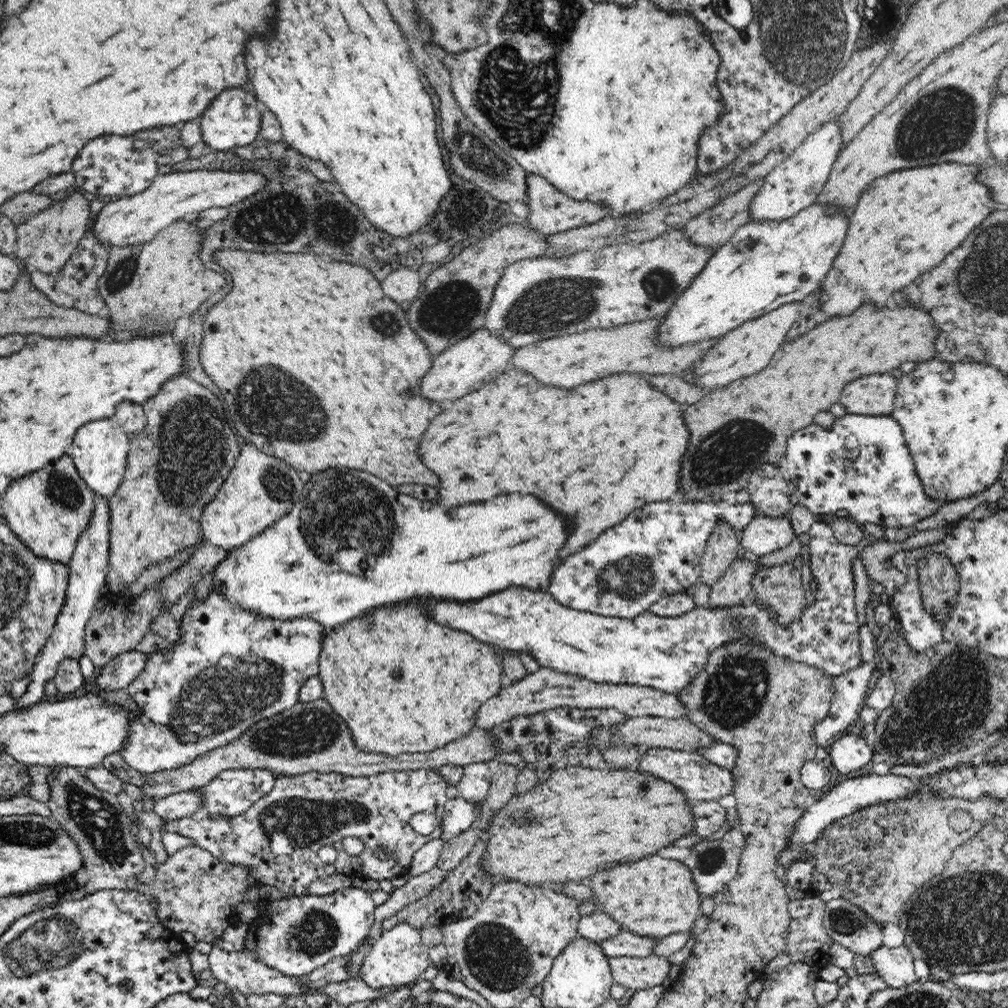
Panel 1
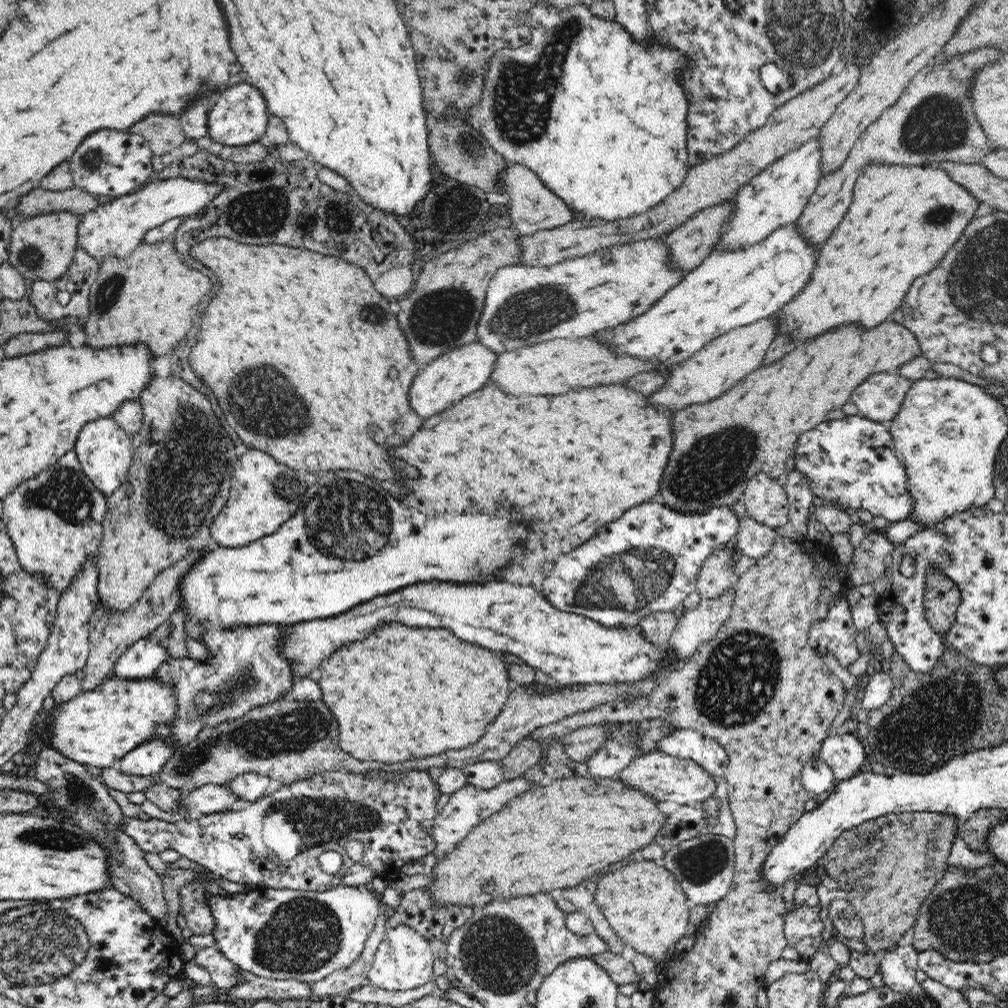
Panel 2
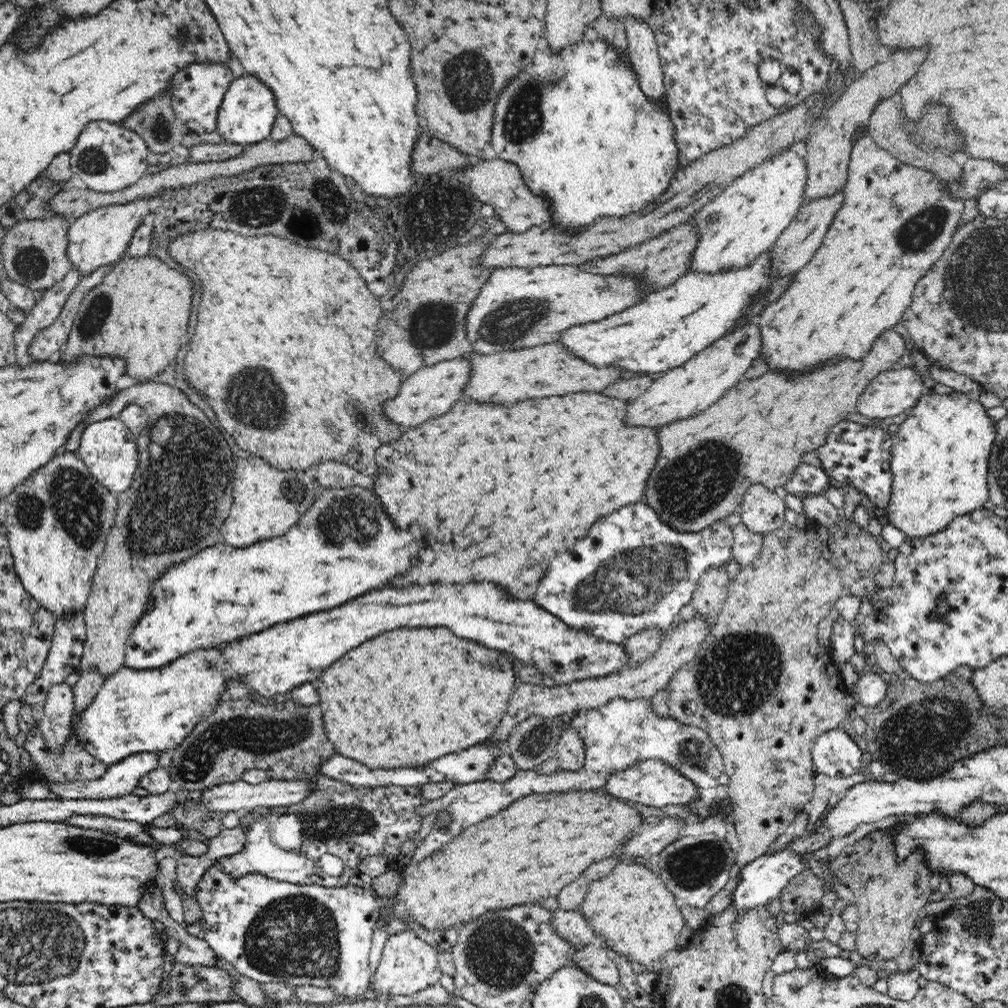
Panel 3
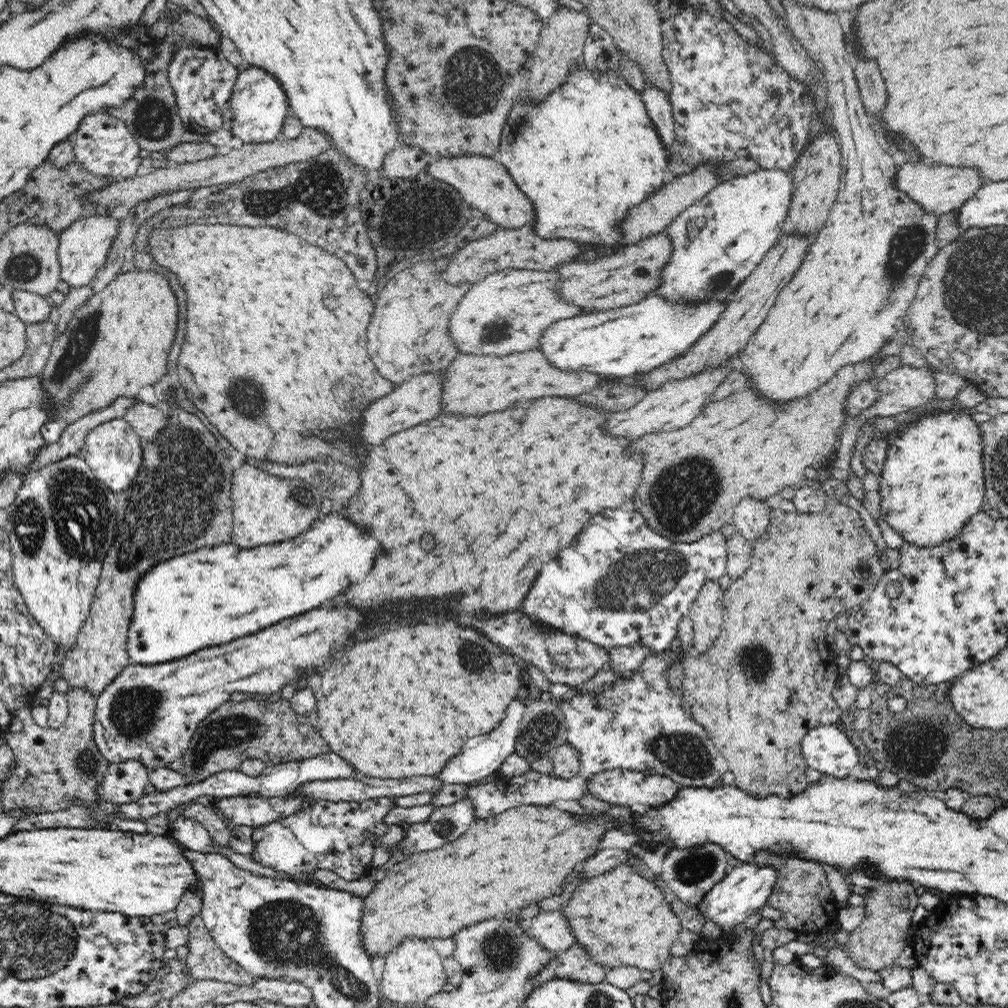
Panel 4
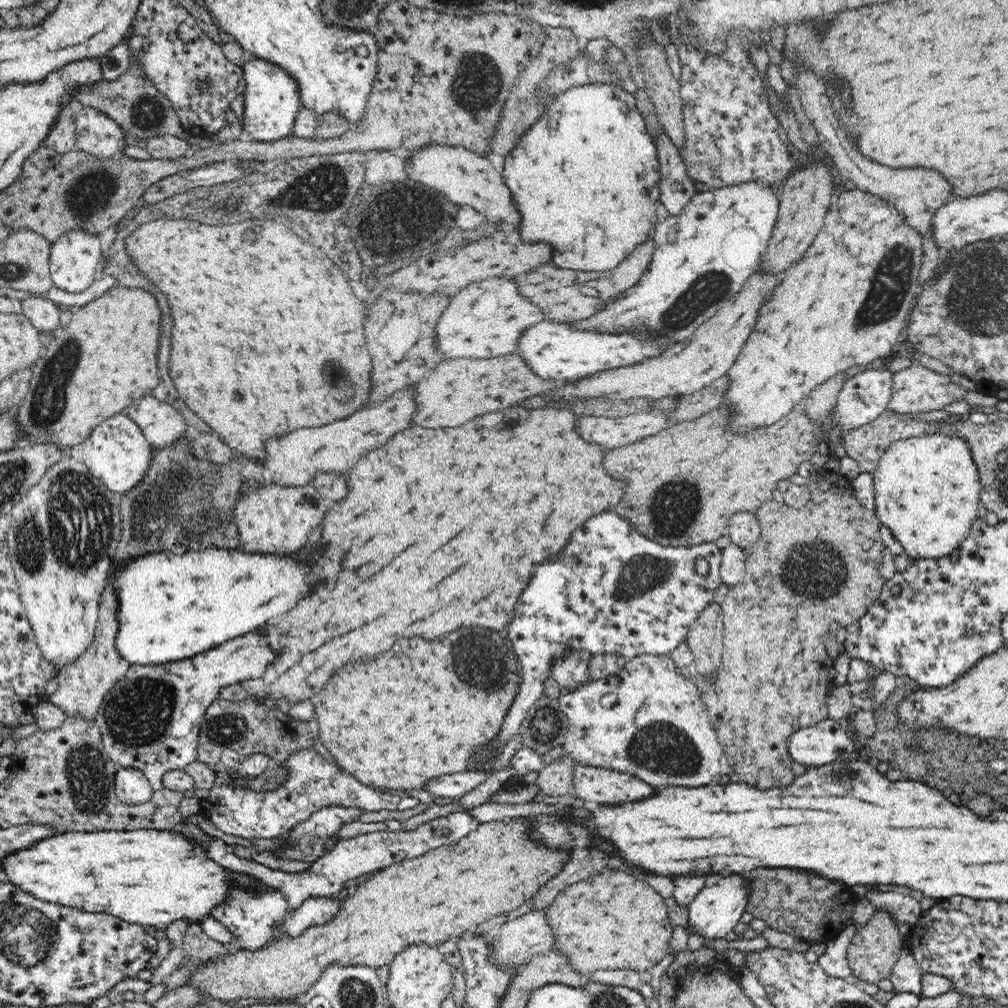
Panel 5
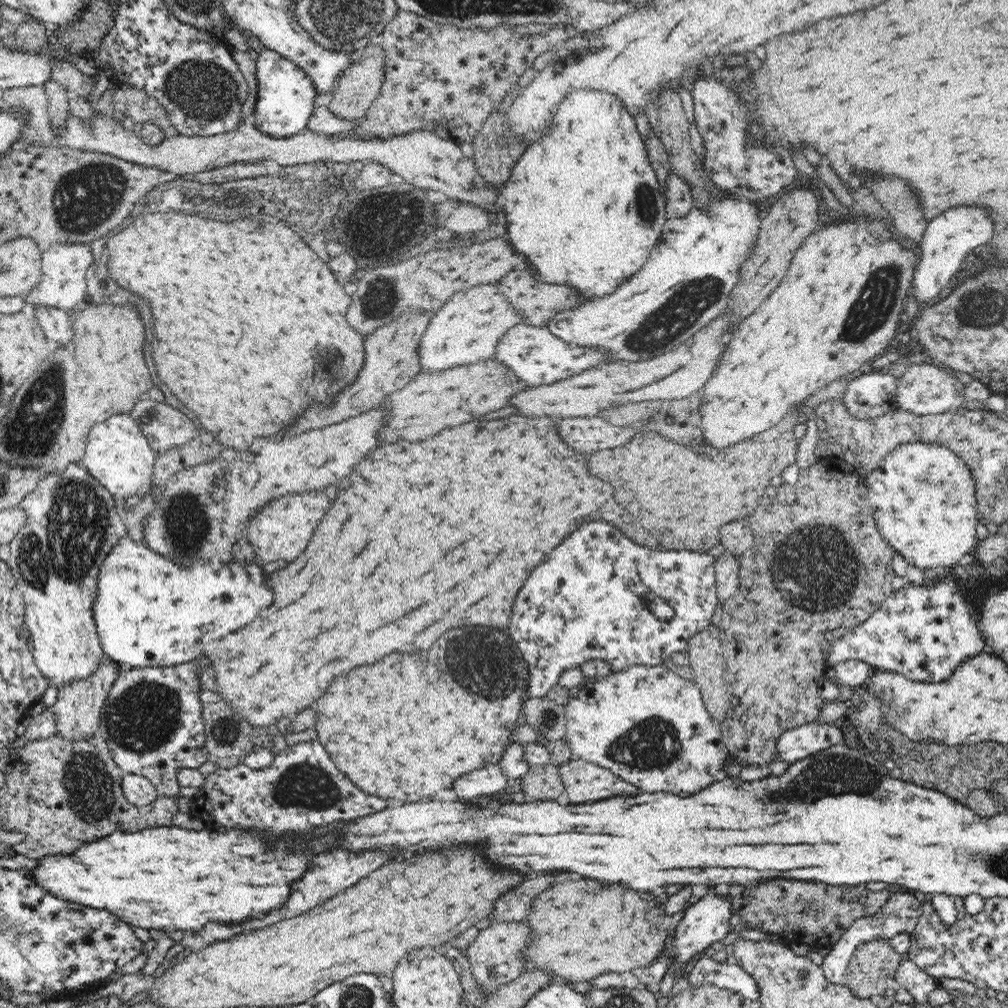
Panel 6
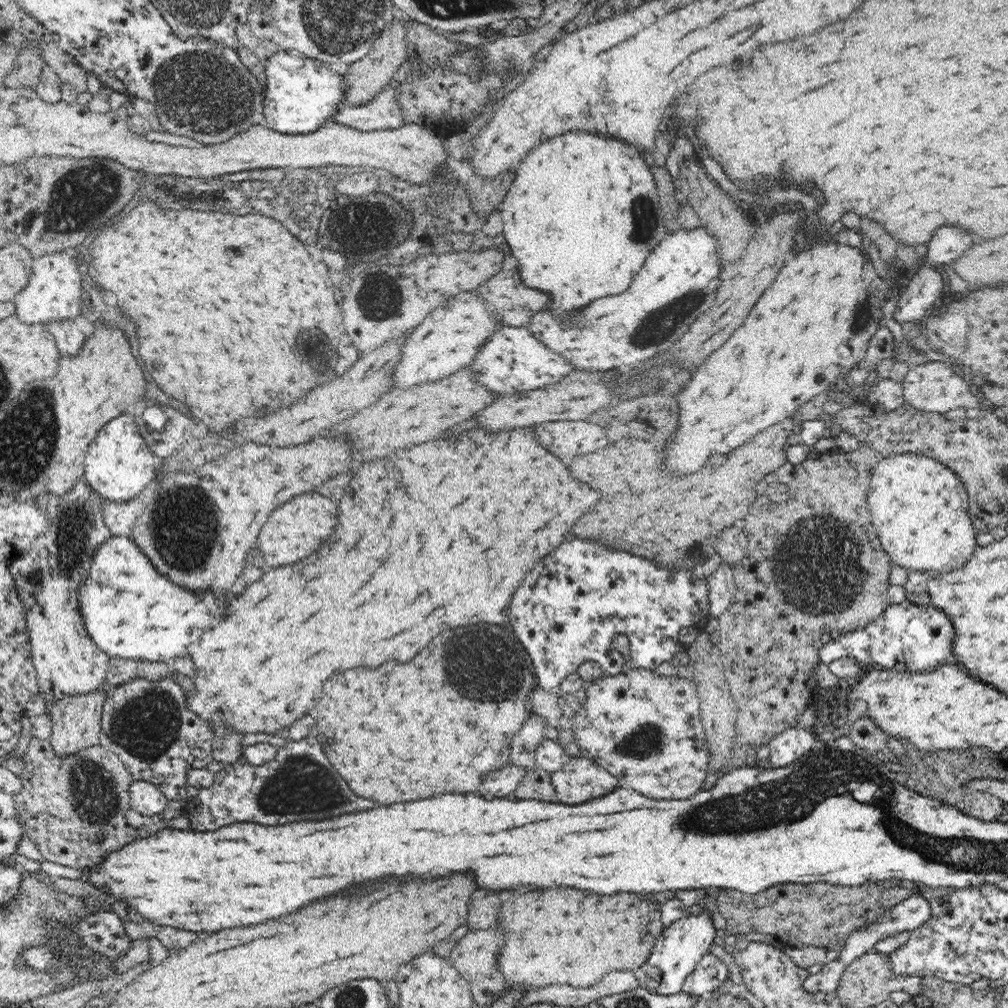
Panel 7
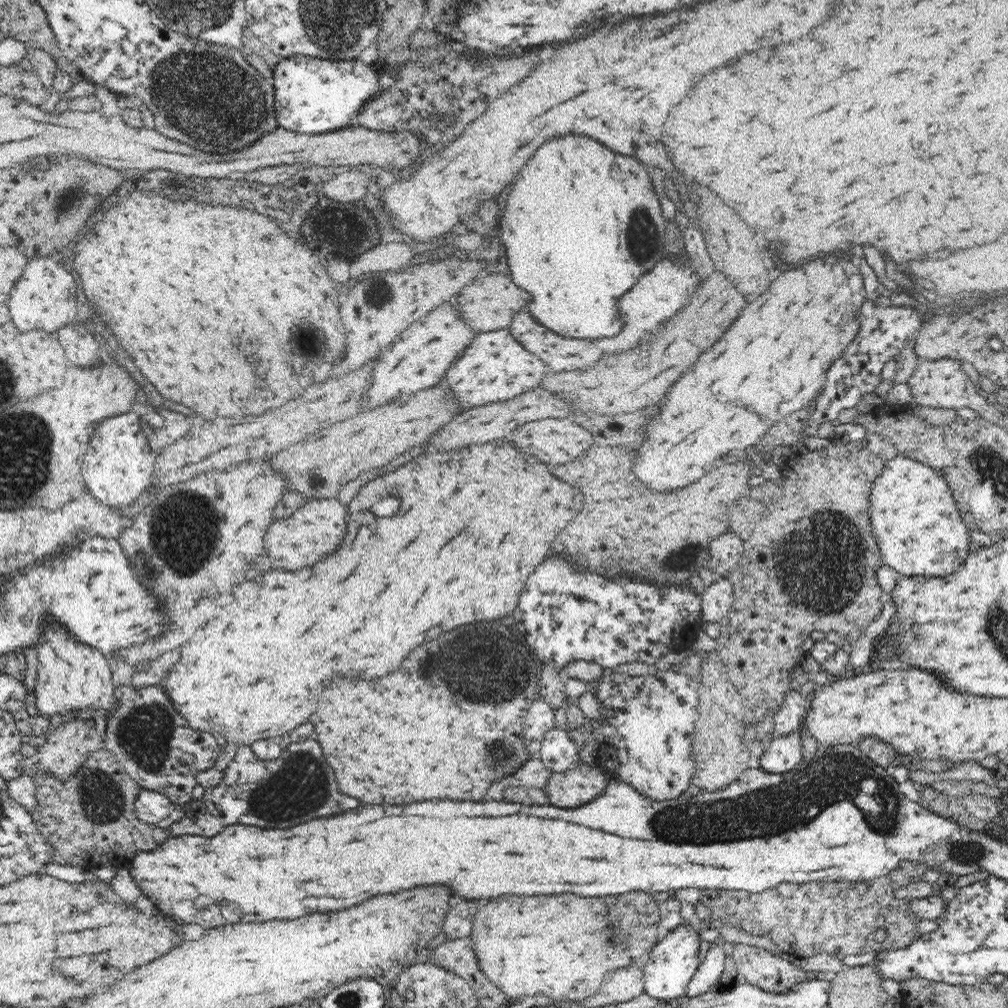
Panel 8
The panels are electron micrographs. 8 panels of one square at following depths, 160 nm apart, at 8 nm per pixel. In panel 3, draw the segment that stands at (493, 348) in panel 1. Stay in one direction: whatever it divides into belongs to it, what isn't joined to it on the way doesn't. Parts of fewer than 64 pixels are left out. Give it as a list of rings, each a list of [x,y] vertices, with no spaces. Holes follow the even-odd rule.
[[[466,356],[418,369],[414,374],[404,377],[394,398],[382,402],[384,408],[382,413],[386,414],[385,420],[400,426],[418,426],[428,418],[442,416],[446,414],[446,410],[450,410],[452,404],[461,400],[460,394],[468,380],[470,380],[470,363]]]

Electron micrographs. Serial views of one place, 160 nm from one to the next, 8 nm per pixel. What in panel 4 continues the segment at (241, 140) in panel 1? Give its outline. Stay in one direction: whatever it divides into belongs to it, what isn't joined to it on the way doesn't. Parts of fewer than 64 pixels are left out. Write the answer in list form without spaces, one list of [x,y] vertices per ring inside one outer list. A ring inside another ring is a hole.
[[[249,65],[239,71],[234,85],[234,94],[229,105],[234,110],[235,118],[229,127],[234,137],[244,143],[267,143],[281,138],[286,117],[291,115],[286,91],[278,79],[256,65]]]

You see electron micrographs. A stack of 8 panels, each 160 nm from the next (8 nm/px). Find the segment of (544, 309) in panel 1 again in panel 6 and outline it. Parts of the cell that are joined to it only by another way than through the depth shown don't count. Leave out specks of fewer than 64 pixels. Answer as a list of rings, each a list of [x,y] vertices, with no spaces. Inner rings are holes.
[[[490,284],[474,286],[468,288],[466,292],[456,292],[436,312],[424,336],[420,338],[418,354],[422,370],[424,372],[446,370],[454,366],[480,362],[480,358],[492,358],[498,340],[506,334],[506,330],[510,330],[510,326],[516,326],[518,322],[522,322],[522,316],[516,314],[516,310],[504,300],[498,288]]]

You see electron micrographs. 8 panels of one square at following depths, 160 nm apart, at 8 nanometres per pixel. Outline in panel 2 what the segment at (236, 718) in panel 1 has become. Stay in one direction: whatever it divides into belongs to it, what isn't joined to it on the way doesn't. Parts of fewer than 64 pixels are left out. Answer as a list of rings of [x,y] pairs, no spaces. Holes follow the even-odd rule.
[[[244,625],[230,630],[210,626],[202,633],[210,657],[205,661],[194,661],[190,656],[170,658],[154,674],[163,682],[175,686],[178,720],[175,720],[171,733],[177,738],[177,747],[196,738],[206,726],[241,718],[254,706],[280,699],[282,692],[290,692],[295,681],[280,651],[280,642],[284,638],[283,625]],[[152,739],[123,756],[117,767],[124,775],[157,775],[172,754],[174,749],[166,746],[162,740]]]

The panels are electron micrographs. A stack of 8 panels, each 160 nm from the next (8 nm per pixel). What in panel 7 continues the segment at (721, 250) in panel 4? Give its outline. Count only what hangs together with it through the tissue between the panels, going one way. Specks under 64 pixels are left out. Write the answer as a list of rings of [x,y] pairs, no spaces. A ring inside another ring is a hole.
[[[701,226],[695,229],[687,232],[678,227],[674,233],[666,232],[662,242],[646,257],[642,268],[633,276],[633,281],[624,292],[591,302],[560,322],[550,312],[538,312],[530,320],[530,332],[544,346],[570,360],[576,370],[610,370],[620,364],[642,362],[658,352],[664,352],[678,340],[678,336],[684,334],[694,318],[714,304],[716,286],[720,284],[716,240]]]

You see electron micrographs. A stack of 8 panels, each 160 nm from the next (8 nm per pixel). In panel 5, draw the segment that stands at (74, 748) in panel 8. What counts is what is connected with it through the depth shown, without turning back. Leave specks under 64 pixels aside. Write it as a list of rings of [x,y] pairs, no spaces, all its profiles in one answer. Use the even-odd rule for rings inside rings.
[[[108,581],[106,588],[103,590],[98,609],[98,620],[95,626],[93,641],[77,661],[63,666],[54,680],[57,683],[57,690],[48,699],[48,701],[59,706],[68,718],[75,720],[95,721],[99,712],[101,702],[104,700],[108,691],[124,678],[126,671],[129,669],[128,661],[124,660],[114,647],[114,638],[118,632],[118,597],[114,593],[114,587]]]

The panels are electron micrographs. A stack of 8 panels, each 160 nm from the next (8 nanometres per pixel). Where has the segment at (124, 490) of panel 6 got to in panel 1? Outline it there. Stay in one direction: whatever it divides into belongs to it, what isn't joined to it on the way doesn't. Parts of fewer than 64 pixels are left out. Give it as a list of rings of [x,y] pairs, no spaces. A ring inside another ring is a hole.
[[[114,418],[87,422],[76,431],[69,454],[78,475],[102,497],[113,496],[114,491],[122,484],[129,456],[129,435]]]

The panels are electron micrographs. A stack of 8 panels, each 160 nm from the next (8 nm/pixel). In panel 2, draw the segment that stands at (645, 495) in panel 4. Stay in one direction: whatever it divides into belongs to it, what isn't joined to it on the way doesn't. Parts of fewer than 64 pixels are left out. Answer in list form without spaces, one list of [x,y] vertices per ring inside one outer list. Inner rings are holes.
[[[884,322],[874,330],[840,326],[834,332],[826,332],[798,346],[782,360],[758,367],[713,401],[681,408],[670,418],[674,448],[660,480],[657,500],[682,514],[704,514],[713,508],[732,506],[735,499],[741,499],[747,481],[755,474],[764,473],[771,479],[778,479],[785,473],[788,461],[798,452],[798,439],[802,434],[828,420],[828,412],[842,409],[840,406],[848,402],[852,390],[870,374],[895,372],[920,353],[918,339],[903,324]]]

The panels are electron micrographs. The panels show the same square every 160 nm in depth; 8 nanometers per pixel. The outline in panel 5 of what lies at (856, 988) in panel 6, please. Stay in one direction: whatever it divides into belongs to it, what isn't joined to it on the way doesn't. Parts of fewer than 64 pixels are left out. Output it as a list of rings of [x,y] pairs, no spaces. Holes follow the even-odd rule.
[[[877,911],[876,914],[852,938],[848,946],[846,962],[852,976],[864,983],[877,984],[888,979],[893,966],[900,959],[903,948],[903,938],[899,936],[895,921],[888,915],[888,911]]]

